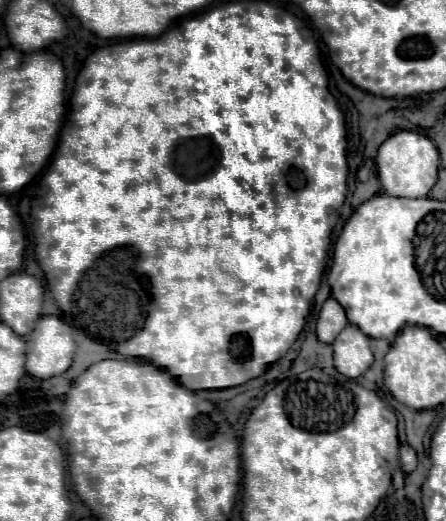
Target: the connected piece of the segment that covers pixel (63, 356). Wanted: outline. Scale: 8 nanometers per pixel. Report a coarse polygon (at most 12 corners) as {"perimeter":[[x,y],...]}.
{"perimeter":[[41,316],[27,340],[35,378],[63,374],[75,354],[73,328]]}

